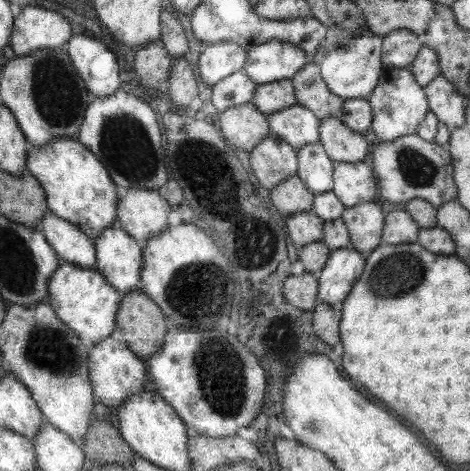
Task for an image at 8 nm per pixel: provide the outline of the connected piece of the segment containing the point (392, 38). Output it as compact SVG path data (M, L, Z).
M396 29L382 37L382 64L406 68L414 62L423 46L419 37L408 29Z

